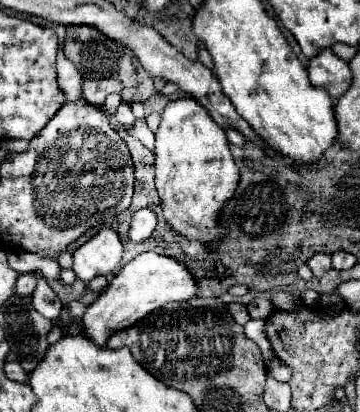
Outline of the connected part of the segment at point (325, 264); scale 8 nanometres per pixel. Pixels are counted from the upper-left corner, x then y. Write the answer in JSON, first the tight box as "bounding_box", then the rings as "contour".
{"bounding_box":[307,254,331,278],"contour":[[[323,254],[323,256],[313,256],[307,264],[309,264],[309,268],[313,270],[313,276],[319,278],[319,276],[323,276],[325,272],[331,270],[331,256],[327,256],[327,254]]]}

